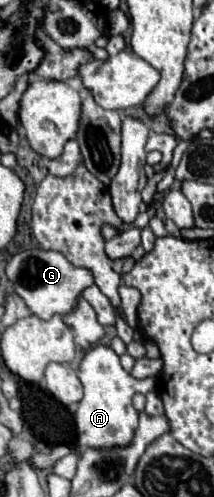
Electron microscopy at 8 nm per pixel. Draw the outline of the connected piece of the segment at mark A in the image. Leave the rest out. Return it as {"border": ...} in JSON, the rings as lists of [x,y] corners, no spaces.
{"border":[[[94,346],[86,352],[80,362],[78,378],[84,386],[84,398],[76,412],[78,444],[84,448],[114,448],[130,444],[134,430],[138,428],[138,412],[132,406],[132,396],[136,393],[146,395],[156,389],[157,378],[136,380],[120,366],[120,358],[108,346]]]}

